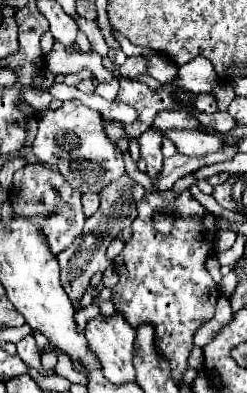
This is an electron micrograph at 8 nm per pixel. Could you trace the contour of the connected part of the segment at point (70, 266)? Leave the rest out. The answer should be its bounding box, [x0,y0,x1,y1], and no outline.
[58,174,138,310]

